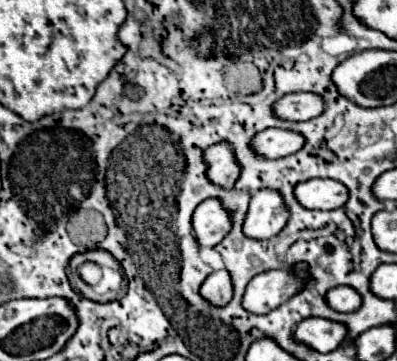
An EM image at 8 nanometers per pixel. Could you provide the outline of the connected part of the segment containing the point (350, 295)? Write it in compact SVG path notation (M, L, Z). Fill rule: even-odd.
M336 286L328 290L326 302L336 312L352 312L360 306L360 296L356 294L356 290L348 290L348 286Z

